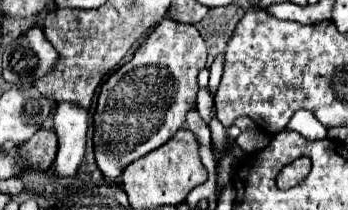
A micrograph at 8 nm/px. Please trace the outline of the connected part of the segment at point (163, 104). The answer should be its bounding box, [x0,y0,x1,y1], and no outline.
[93,18,207,182]

